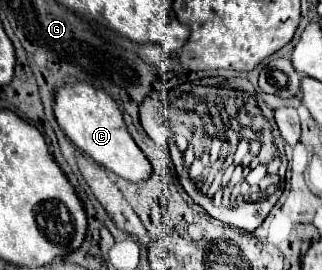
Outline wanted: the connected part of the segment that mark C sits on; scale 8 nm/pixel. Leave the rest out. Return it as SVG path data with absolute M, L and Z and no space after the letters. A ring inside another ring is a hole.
M74 83L70 87L58 89L54 101L54 115L66 137L108 171L128 181L144 181L150 177L152 167L146 155L140 151L132 135L128 133L126 123L122 119L122 111L118 109L116 101L102 89L92 87L88 83Z

